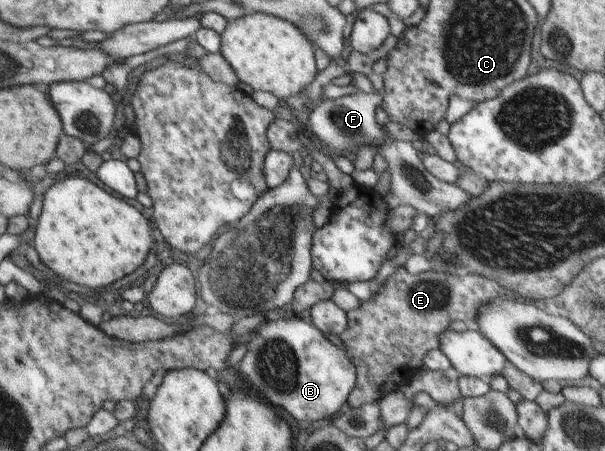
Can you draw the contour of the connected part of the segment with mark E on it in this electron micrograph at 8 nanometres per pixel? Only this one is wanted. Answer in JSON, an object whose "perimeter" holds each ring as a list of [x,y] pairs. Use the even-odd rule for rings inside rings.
{"perimeter":[[[398,267],[379,288],[378,294],[361,301],[356,311],[347,313],[347,327],[341,339],[357,374],[355,387],[348,397],[350,407],[379,403],[378,399],[388,392],[410,382],[424,367],[423,359],[428,352],[439,349],[438,337],[450,323],[462,321],[473,327],[481,308],[493,299],[526,301],[498,282],[469,272],[457,270],[449,274],[442,270],[428,270],[422,274],[411,274],[405,271],[405,267]]]}

